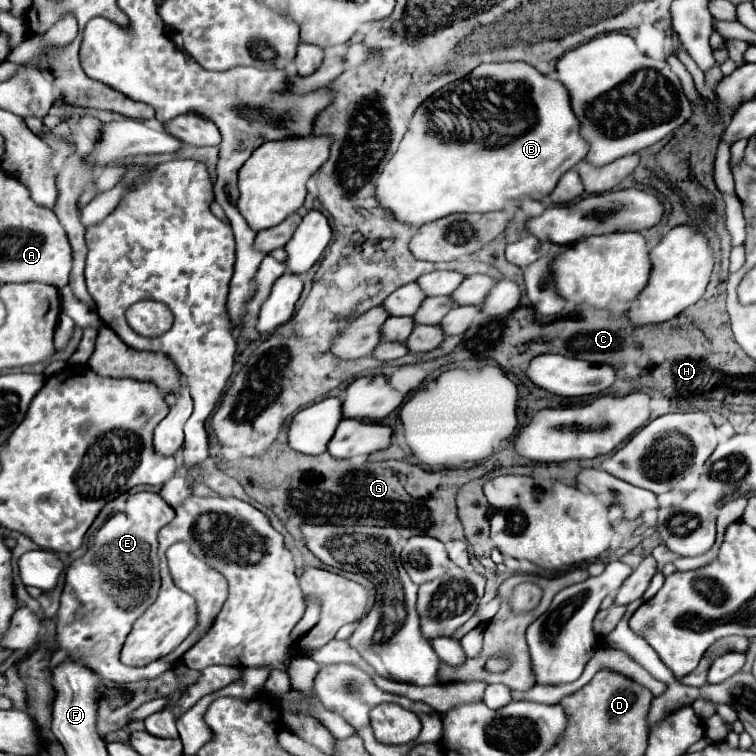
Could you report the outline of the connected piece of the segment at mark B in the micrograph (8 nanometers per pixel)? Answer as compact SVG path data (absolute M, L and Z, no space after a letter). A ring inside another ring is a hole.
M526 62L480 64L468 76L450 82L416 108L396 154L392 154L374 182L374 198L392 218L416 228L456 212L494 212L522 198L542 200L556 188L564 172L584 160L588 144L580 138L578 128L580 124L570 108L568 92L558 80L540 74ZM452 124L458 124L460 130L462 124L470 126L470 136L478 132L478 136L484 136L484 144L492 148L480 146L474 140L450 138L468 136L466 130L458 132Z

